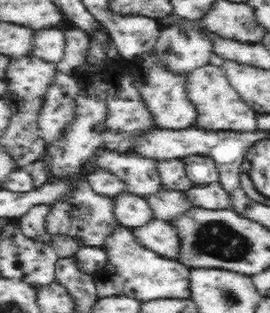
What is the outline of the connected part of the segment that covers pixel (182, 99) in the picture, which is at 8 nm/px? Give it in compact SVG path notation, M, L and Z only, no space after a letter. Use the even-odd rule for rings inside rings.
M156 49L139 54L128 62L130 69L136 72L140 85L139 90L146 101L148 111L152 113L156 125L165 130L185 130L198 127L198 109L196 103L190 101L188 95L188 78L190 73L174 73L168 65L160 61L160 53ZM142 70L146 74L141 74Z

